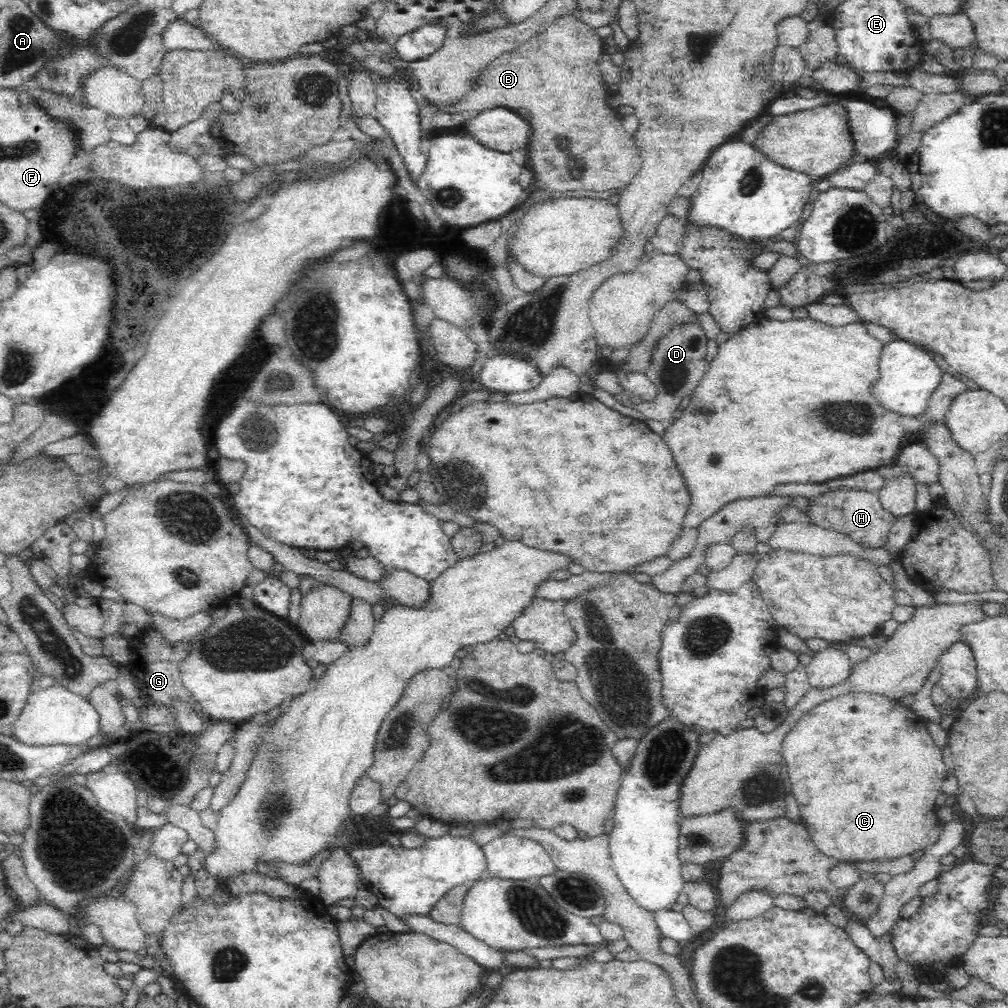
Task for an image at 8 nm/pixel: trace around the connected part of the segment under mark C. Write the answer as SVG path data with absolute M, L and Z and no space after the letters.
M852 690L844 694L836 694L828 700L822 700L812 710L804 713L796 724L786 733L782 745L782 754L785 766L786 783L789 791L797 800L803 825L813 837L814 845L822 853L838 860L850 861L874 861L884 859L896 859L903 855L911 855L917 850L924 849L936 840L938 834L938 819L935 800L941 793L941 786L948 776L943 763L940 747L936 746L934 740L926 729L925 720L916 715L909 707L902 706L897 700L892 700L885 694L879 692L868 692L867 690Z

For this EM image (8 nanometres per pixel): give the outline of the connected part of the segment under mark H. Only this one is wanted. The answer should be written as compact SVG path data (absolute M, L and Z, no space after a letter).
M840 484L838 488L830 488L818 496L804 498L804 501L807 502L804 512L812 523L822 528L837 530L864 549L880 548L898 520L898 517L884 508L878 491L867 488L845 488Z

